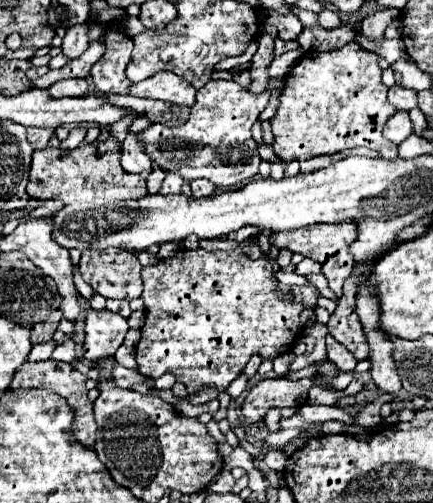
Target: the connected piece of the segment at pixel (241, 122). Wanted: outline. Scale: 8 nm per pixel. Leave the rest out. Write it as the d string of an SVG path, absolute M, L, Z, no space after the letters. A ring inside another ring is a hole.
M303 49L287 51L269 67L269 81L265 93L251 95L247 89L235 81L207 81L203 89L197 91L197 103L191 109L191 117L181 127L165 127L155 123L141 131L137 137L143 141L145 153L165 171L183 173L191 179L209 179L217 187L235 187L259 173L261 157L257 153L257 143L251 137L251 127L259 113L267 107L270 99L270 83L275 77L285 77L303 57Z

